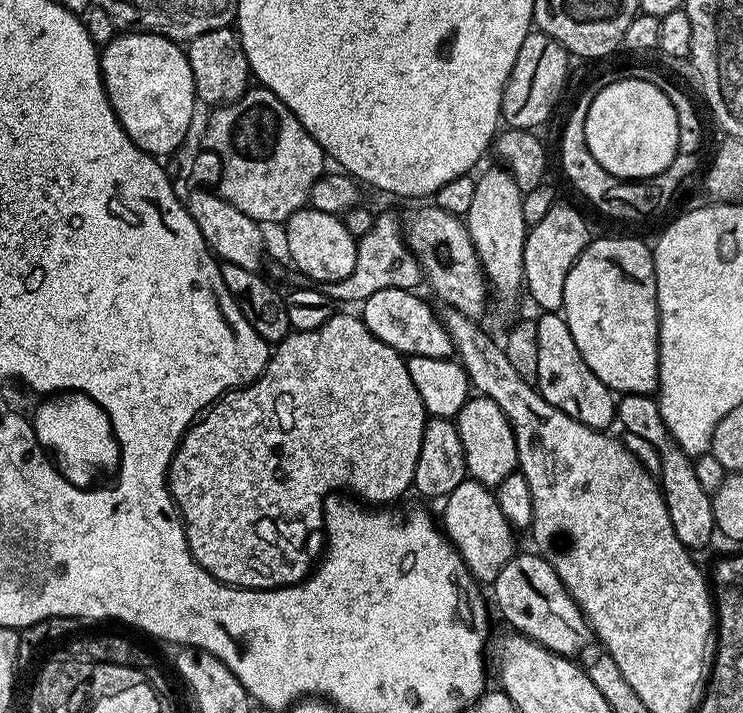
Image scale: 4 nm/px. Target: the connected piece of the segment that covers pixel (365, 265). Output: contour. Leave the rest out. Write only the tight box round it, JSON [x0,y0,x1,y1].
[327,212,422,304]

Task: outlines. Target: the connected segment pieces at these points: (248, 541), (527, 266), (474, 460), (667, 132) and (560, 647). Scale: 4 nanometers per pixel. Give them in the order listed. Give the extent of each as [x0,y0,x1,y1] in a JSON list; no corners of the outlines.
[[168,314,426,590],[524,202,590,312],[454,394,517,489],[585,78,678,182],[494,554,590,657]]

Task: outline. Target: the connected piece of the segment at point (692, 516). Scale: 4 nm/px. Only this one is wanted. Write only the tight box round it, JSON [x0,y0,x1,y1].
[616,392,716,550]

